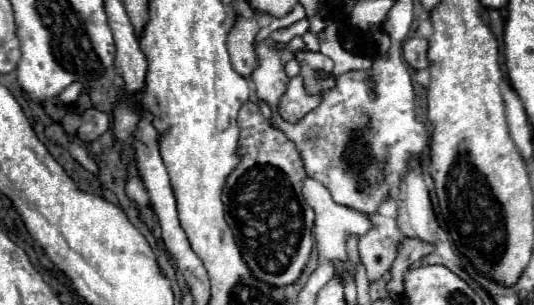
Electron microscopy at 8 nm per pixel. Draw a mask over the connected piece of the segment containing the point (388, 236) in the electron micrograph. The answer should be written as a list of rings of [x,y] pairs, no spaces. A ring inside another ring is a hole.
[[[379,212],[365,214],[373,228],[359,240],[359,254],[367,268],[369,282],[377,282],[393,264],[399,242],[403,240],[395,218],[381,216]]]

